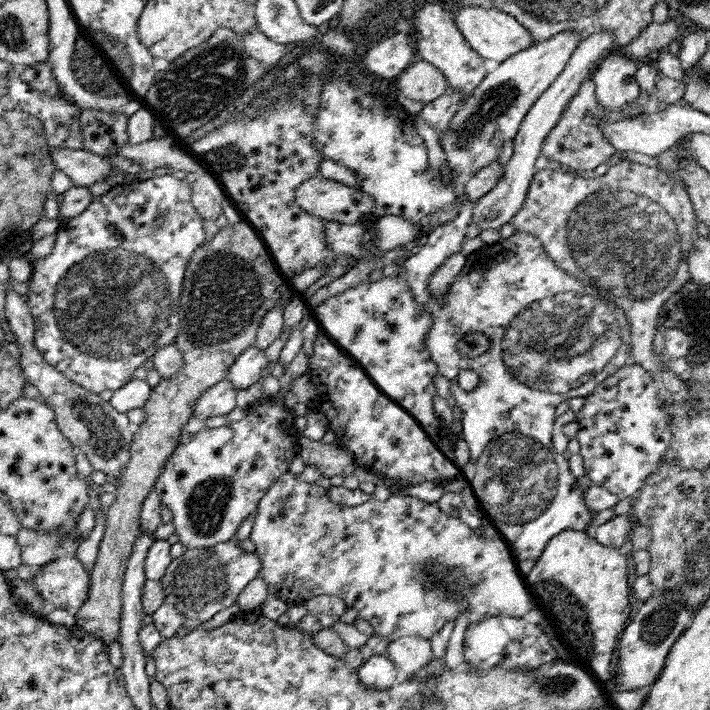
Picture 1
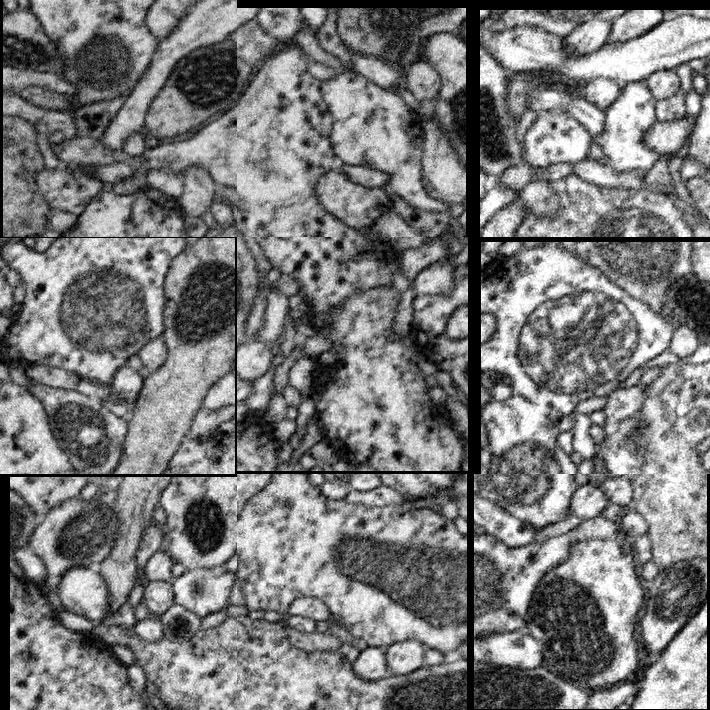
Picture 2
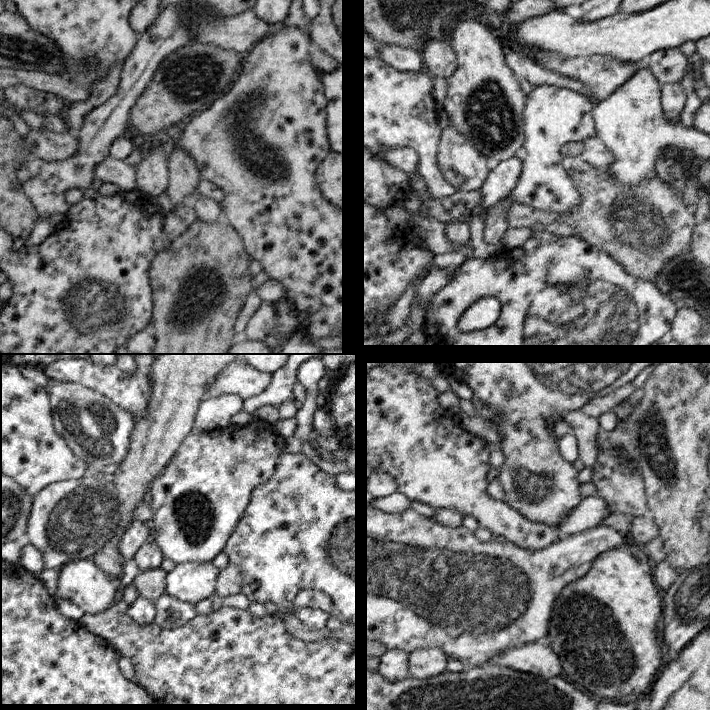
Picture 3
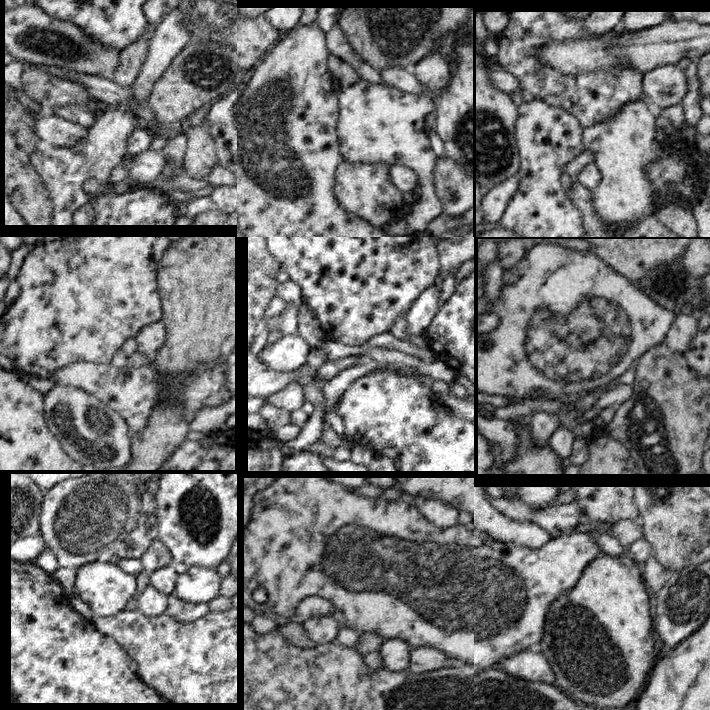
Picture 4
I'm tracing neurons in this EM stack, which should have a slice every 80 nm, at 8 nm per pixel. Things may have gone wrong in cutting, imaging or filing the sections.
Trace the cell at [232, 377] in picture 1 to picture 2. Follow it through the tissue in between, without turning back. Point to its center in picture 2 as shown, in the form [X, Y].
[252, 359]

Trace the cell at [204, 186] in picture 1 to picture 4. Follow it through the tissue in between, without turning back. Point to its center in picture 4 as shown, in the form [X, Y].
[201, 159]

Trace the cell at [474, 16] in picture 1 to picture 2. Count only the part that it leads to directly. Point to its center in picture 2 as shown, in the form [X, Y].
[683, 39]

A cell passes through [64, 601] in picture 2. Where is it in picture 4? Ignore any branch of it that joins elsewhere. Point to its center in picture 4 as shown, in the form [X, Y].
[104, 586]

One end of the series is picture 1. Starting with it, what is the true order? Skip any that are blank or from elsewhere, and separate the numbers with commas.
1, 2, 3, 4

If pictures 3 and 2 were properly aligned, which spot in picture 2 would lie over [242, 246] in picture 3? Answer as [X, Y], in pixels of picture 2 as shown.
[249, 246]

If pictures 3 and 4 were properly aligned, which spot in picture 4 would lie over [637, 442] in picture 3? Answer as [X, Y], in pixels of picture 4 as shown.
[631, 435]

